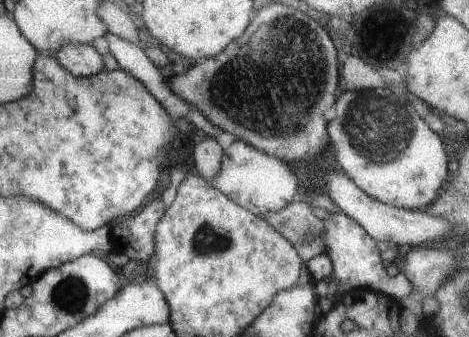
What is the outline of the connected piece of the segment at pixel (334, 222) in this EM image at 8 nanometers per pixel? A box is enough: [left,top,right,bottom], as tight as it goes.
[321,212,411,303]

